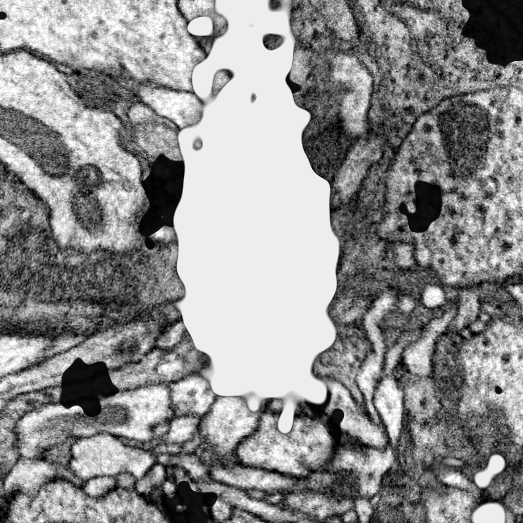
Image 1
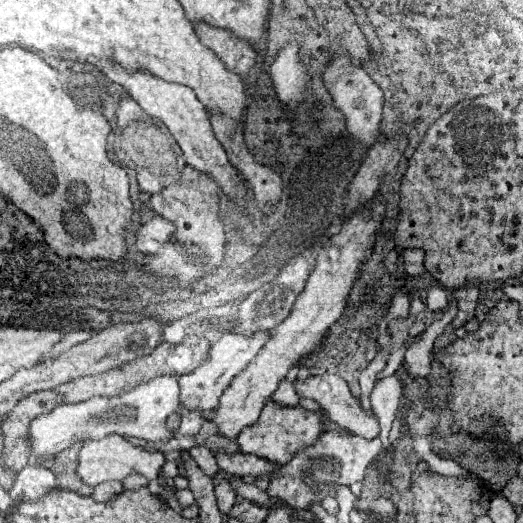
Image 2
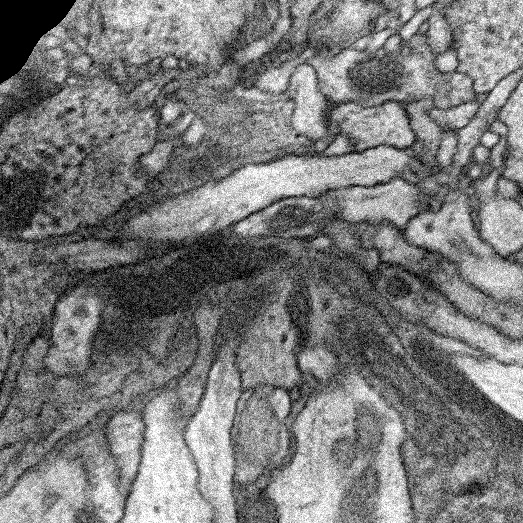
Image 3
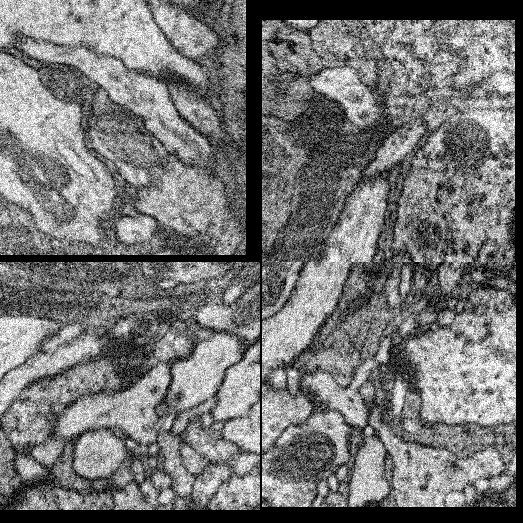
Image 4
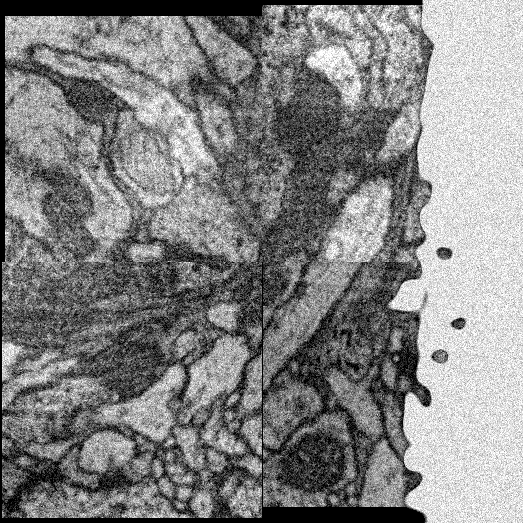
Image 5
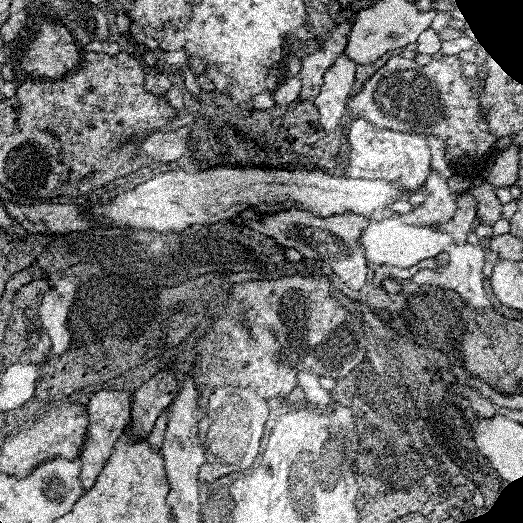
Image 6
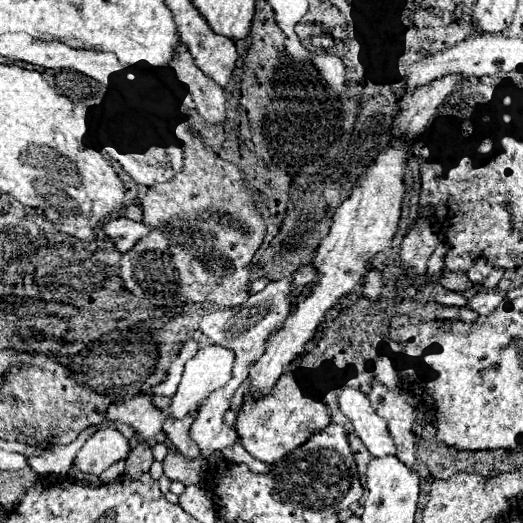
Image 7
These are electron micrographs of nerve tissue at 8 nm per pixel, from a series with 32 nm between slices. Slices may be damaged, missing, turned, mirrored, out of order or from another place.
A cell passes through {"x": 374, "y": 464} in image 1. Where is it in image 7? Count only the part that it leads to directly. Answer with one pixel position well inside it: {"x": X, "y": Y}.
{"x": 300, "y": 500}

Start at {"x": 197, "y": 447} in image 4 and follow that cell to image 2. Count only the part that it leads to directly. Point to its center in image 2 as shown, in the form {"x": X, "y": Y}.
{"x": 241, "y": 465}

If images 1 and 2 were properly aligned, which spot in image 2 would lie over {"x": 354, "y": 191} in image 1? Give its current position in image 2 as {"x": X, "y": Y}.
{"x": 367, "y": 201}

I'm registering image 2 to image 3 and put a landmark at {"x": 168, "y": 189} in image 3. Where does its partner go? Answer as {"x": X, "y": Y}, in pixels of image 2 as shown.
{"x": 383, "y": 252}

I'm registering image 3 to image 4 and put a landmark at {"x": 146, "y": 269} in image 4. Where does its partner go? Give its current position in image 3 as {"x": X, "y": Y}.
{"x": 354, "y": 331}

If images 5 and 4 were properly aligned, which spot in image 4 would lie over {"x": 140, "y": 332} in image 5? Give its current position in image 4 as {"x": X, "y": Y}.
{"x": 134, "y": 324}

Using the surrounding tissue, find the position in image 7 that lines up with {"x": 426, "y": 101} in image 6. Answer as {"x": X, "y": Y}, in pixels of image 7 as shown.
{"x": 305, "y": 491}

